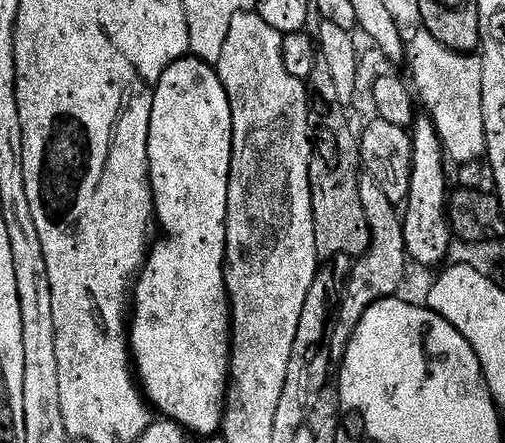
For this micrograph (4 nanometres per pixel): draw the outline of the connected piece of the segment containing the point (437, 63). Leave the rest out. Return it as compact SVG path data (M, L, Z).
M420 29L405 46L405 60L411 70L416 95L425 104L427 116L438 132L444 153L457 162L479 159L486 151L484 112L481 108L481 62L475 54L445 48L429 32Z

